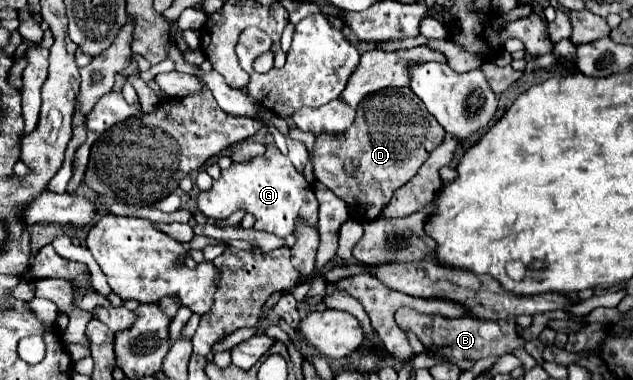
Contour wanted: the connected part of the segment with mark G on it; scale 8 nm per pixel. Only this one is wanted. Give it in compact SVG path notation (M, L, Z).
M268 144L264 154L248 162L232 162L232 166L222 170L220 178L212 182L210 190L198 194L196 202L198 210L214 220L226 220L232 212L246 210L256 216L256 230L272 232L282 238L294 232L298 220L312 226L316 226L318 220L318 202L312 184L298 174L294 164L276 148L276 144Z

